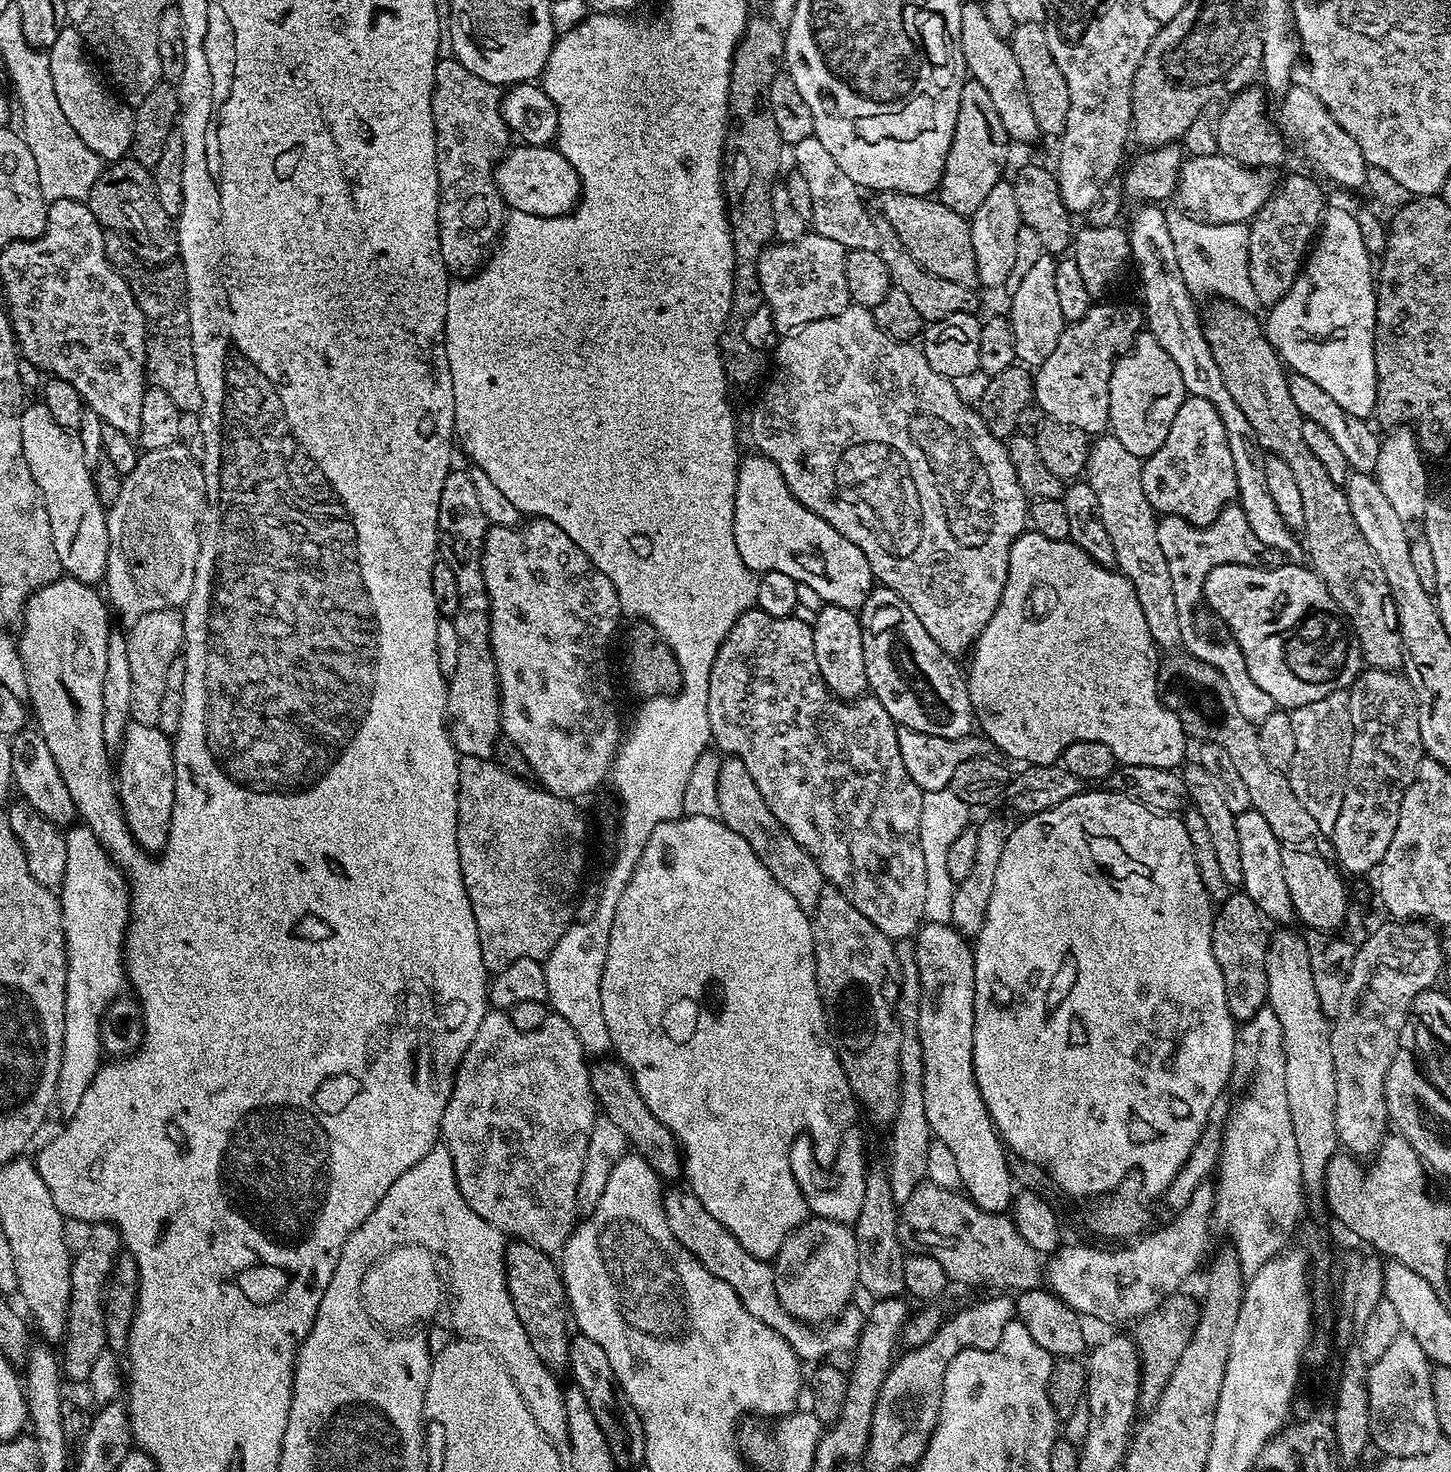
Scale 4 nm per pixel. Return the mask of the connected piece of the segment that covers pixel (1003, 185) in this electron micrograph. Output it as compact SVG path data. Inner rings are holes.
M1001 178L982 206L974 210L970 218L972 241L974 242L974 262L976 263L976 279L988 288L1004 288L1006 278L1010 274L1010 266L1014 266L1014 258L1018 251L1018 230L1022 221L1018 214L1018 201L1014 198L1014 186L1011 179Z

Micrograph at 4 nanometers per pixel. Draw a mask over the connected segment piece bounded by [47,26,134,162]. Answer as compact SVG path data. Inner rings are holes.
M71 26L61 28L58 38L54 38L51 48L47 49L54 92L58 94L58 102L66 118L86 146L97 152L101 161L115 162L129 155L134 112L103 79L100 81L96 77L95 70L84 61L84 52L86 56L86 45L80 31Z

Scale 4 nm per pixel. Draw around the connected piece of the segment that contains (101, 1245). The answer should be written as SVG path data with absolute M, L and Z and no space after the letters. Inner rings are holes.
M96 1222L88 1232L88 1241L72 1258L70 1302L68 1303L68 1324L64 1327L64 1358L62 1354L62 1376L65 1381L87 1381L94 1362L106 1350L106 1326L104 1325L104 1297L106 1285L112 1275L114 1258L121 1255L120 1232L115 1224Z

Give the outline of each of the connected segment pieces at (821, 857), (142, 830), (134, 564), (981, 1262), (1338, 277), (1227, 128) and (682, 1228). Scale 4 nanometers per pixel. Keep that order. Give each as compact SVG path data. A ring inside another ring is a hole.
M751 607L734 622L730 634L722 642L718 654L714 658L714 666L710 670L710 702L708 717L710 718L711 743L717 744L721 753L736 756L750 770L750 778L754 778L754 786L766 798L766 806L782 822L782 826L802 845L814 858L820 873L831 887L836 888L851 902L858 914L866 914L882 934L895 942L911 937L919 929L924 920L926 906L926 858L922 858L920 845L920 819L922 818L922 798L924 792L906 774L906 766L902 762L902 752L898 750L898 727L895 720L886 714L886 706L878 702L871 694L857 696L855 700L842 700L835 696L826 686L822 674L818 670L818 658L814 658L814 638L812 625L806 619L796 620L795 615L786 618L774 618L763 612L761 608Z
M129 723L124 732L124 742L118 749L118 795L124 820L132 837L146 852L163 852L168 841L170 818L174 806L174 758L172 740L161 734L151 724Z
M180 442L141 451L134 470L121 479L124 481L112 508L110 504L107 509L107 595L111 607L129 616L129 621L134 622L148 612L183 606L190 598L202 525L210 508L208 489L204 487L204 469L201 461L192 457L192 451ZM131 588L140 600L124 600L124 592Z
M931 1182L919 1184L898 1208L898 1235L900 1243L909 1253L921 1252L938 1258L942 1270L946 1270L949 1281L961 1280L964 1284L989 1284L992 1290L1011 1290L1019 1294L1031 1288L1041 1287L1046 1280L1046 1260L1022 1234L1018 1234L1011 1215L999 1212L985 1212L967 1195L943 1188Z
M1329 207L1325 211L1323 221L1318 233L1318 239L1313 243L1301 269L1294 286L1290 286L1287 294L1276 304L1271 305L1272 312L1266 319L1266 335L1270 343L1276 349L1277 355L1293 373L1305 375L1310 378L1316 386L1330 394L1343 409L1349 414L1368 418L1376 410L1376 367L1374 366L1374 326L1376 325L1376 290L1374 287L1374 260L1366 250L1366 242L1362 242L1362 230L1358 230L1358 222L1355 215L1344 208Z
M1256 87L1242 89L1223 105L1225 108L1221 110L1220 117L1216 120L1215 151L1245 166L1270 170L1274 168L1274 164L1280 164L1284 160L1285 133L1278 127L1274 116L1272 121L1272 116L1268 113L1269 93L1263 87L1260 87L1261 89Z
M680 1186L669 1187L672 1189L669 1192L667 1189L662 1199L666 1222L670 1222L670 1230L678 1238L678 1242L691 1256L696 1257L698 1262L702 1262L706 1270L710 1270L712 1274L722 1278L722 1282L731 1286L738 1294L744 1308L750 1314L754 1314L754 1318L758 1318L760 1322L766 1322L770 1330L777 1332L793 1348L801 1361L808 1362L816 1359L819 1361L824 1358L819 1356L824 1356L827 1352L851 1353L855 1349L864 1329L866 1316L863 1311L859 1312L855 1306L849 1306L819 1331L796 1320L784 1309L782 1302L778 1302L775 1267L769 1261L759 1260L757 1256L750 1254L750 1250L742 1247L738 1238L734 1238L734 1234L730 1234L730 1230L726 1230L722 1222L718 1222L718 1218L714 1218L706 1211L702 1202L698 1202L698 1198L691 1190L684 1186L676 1187Z

